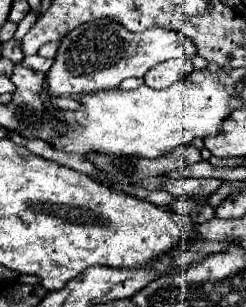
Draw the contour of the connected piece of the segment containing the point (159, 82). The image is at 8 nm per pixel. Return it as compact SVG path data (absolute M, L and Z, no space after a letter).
M176 58L176 60L168 60L164 64L156 64L156 68L150 68L144 76L144 84L150 88L168 88L174 82L182 80L184 76L188 76L194 70L192 62L186 58Z

